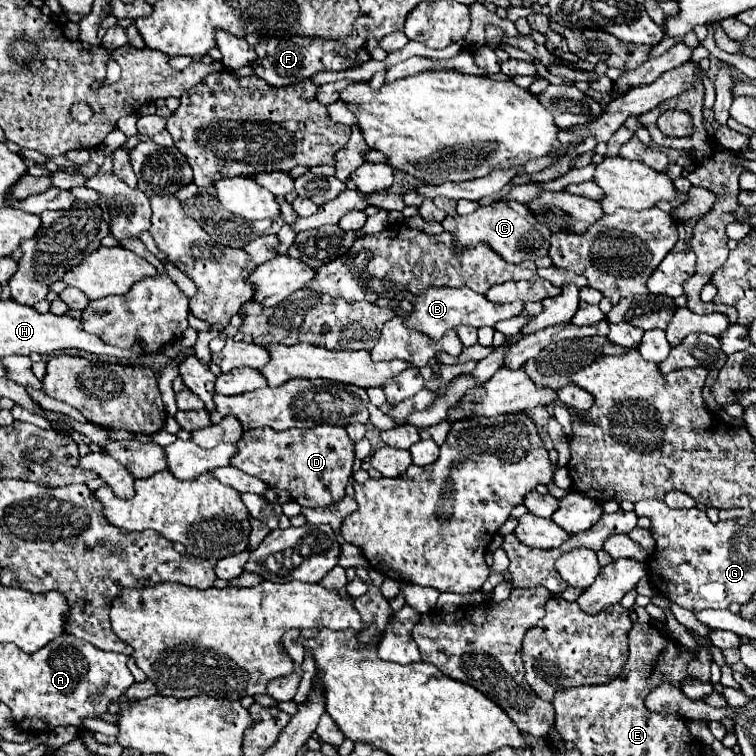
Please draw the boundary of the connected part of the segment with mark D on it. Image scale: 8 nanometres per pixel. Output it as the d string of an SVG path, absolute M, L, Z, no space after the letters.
M321 424L311 430L291 428L283 432L271 428L243 430L237 446L239 452L229 466L263 480L271 488L287 490L303 508L327 508L345 498L345 486L353 476L355 444L341 426Z

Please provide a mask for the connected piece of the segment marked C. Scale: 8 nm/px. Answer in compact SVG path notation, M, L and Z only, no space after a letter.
M497 202L489 206L479 206L473 214L445 218L443 228L455 236L457 252L461 248L473 248L475 244L487 244L509 264L521 264L525 260L537 260L547 256L551 232L535 220L527 206L521 202Z

